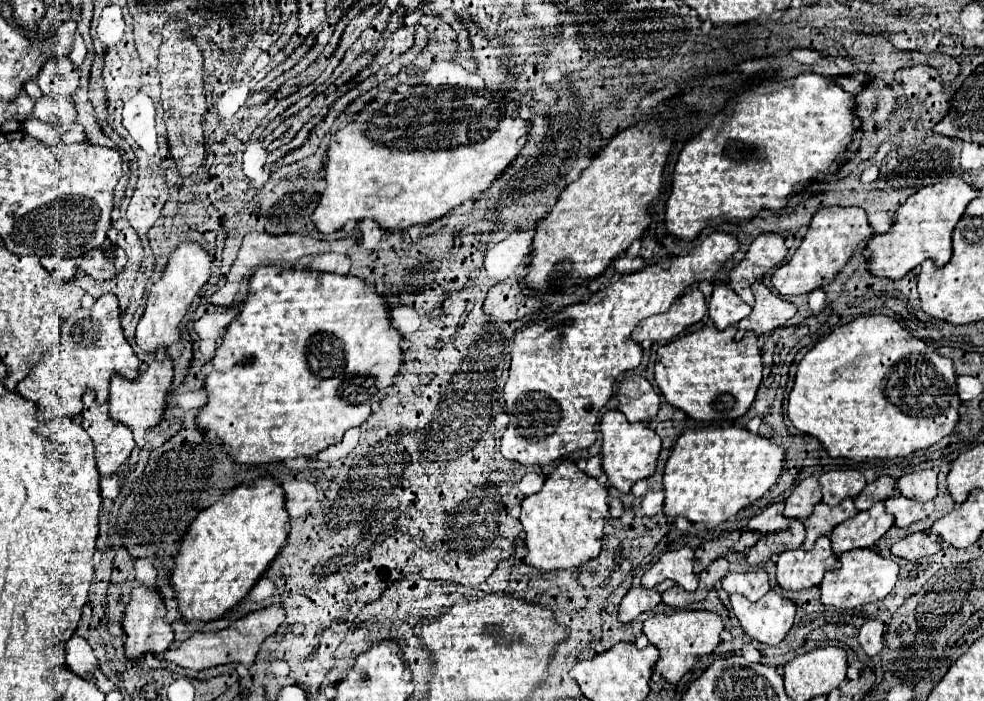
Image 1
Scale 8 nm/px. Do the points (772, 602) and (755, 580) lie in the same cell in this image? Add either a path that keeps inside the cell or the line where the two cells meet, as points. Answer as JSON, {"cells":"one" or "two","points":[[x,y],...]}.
{"cells":"two","points":[[730,595],[745,595],[750,601],[756,602],[762,599],[762,597],[764,597],[764,595],[766,595],[766,593],[771,589]]}

